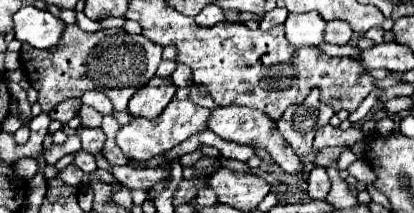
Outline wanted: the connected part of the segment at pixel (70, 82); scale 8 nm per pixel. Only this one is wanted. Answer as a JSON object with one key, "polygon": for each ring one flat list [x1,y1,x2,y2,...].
{"polygon":[[67,25,63,39,55,49,31,49,31,45,23,45,21,49,21,67,25,71,25,77,31,81,31,85,39,91,39,105,45,113,51,111,51,107,59,105,65,99,71,97,81,97,83,91,93,89,105,93,113,101,113,113,125,111,127,101,133,97,133,93,141,87,147,85,147,81,155,75,157,65,161,61,161,47,145,39,143,35,131,35,123,29,101,29,95,33,87,33,79,29,77,25]]}

